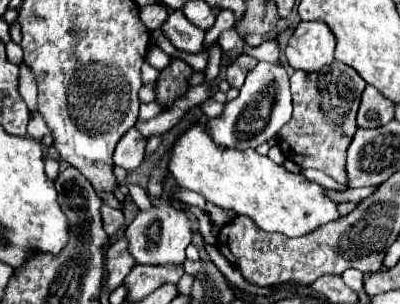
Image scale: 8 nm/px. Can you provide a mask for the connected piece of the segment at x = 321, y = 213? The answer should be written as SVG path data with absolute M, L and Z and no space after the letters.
M204 124L192 126L176 140L176 144L172 148L172 158L170 158L168 170L182 188L202 194L206 200L214 202L220 208L226 208L236 214L252 218L252 222L264 232L280 232L284 236L298 238L298 236L310 234L312 230L340 218L338 204L324 194L324 186L306 180L302 174L288 172L284 166L274 164L268 156L260 156L256 150L244 150L244 152L220 150L212 142L212 138L208 138L208 130Z

